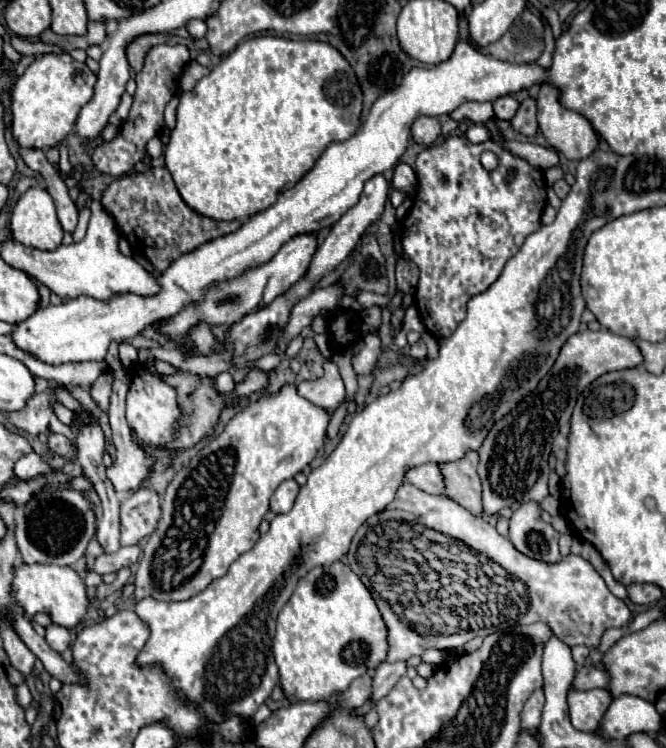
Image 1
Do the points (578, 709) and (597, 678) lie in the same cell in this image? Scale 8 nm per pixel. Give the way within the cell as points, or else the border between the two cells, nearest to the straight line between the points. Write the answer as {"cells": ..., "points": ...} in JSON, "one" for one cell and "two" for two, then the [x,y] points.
{"cells":"two","points":[[571,690],[587,691],[594,690],[595,688],[607,689]]}

